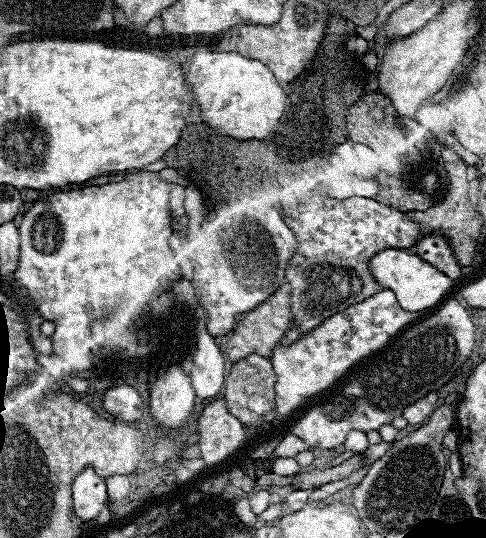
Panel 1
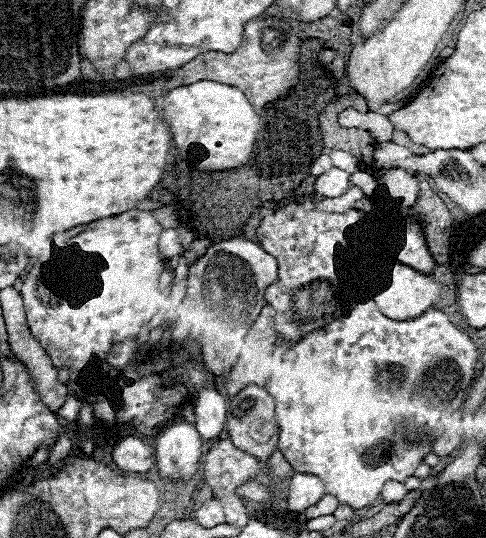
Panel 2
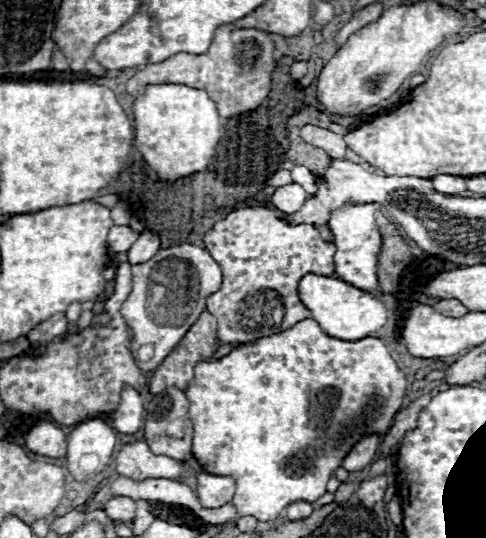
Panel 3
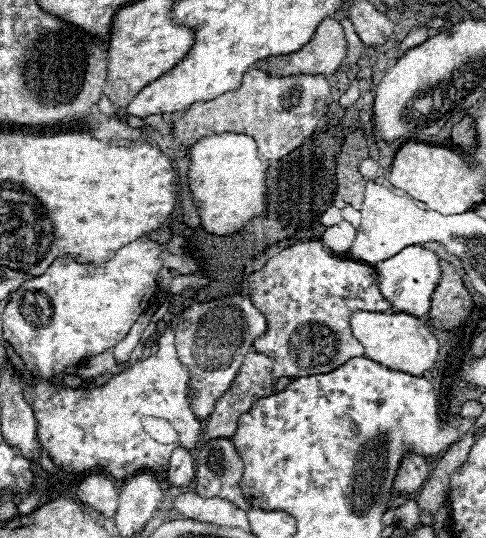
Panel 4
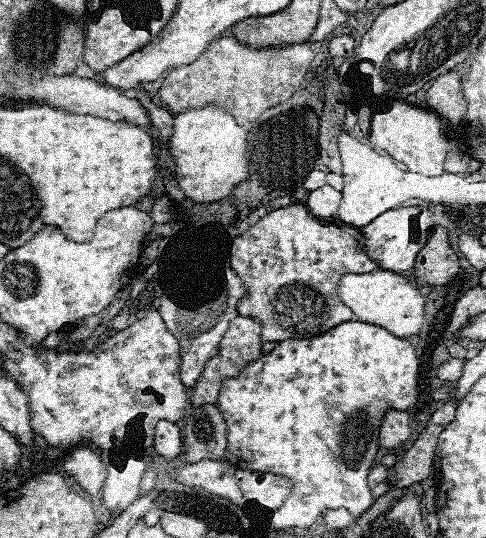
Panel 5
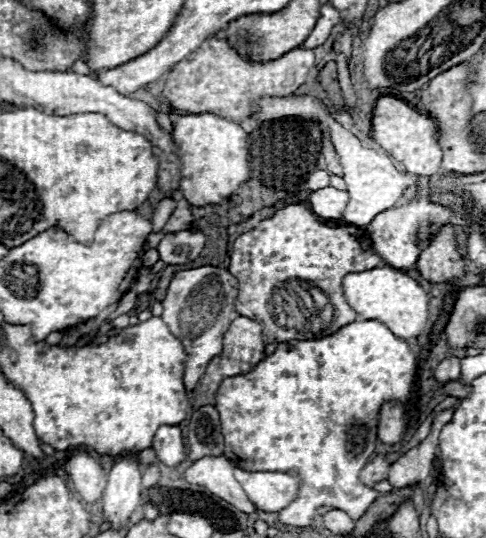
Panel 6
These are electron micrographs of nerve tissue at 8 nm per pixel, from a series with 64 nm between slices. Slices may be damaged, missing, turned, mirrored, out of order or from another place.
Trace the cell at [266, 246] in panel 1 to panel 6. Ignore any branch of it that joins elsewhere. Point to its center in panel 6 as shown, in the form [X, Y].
[201, 304]

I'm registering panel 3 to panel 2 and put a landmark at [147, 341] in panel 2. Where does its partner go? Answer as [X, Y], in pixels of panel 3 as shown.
[74, 327]

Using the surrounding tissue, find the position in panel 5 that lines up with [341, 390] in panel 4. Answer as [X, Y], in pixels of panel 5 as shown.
[326, 353]

